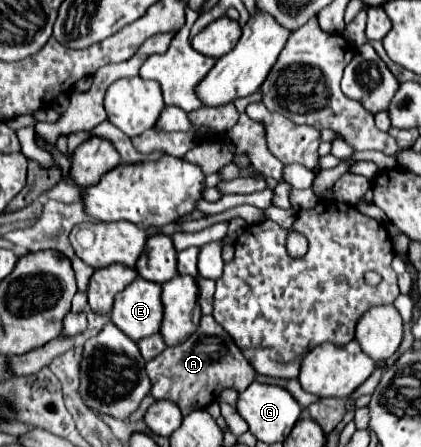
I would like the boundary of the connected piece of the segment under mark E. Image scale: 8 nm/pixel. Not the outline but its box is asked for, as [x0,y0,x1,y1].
[111,277,161,341]

